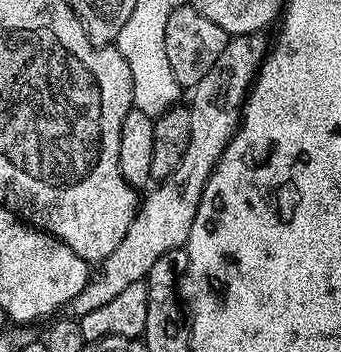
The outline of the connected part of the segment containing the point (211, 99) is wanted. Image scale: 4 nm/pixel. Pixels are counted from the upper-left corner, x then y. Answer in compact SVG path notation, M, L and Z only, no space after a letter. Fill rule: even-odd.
M261 33L231 37L226 43L224 52L220 52L216 59L216 64L208 68L204 80L200 80L200 84L196 84L189 91L188 148L184 148L180 164L176 164L174 171L167 178L161 179L141 199L138 214L132 220L132 224L128 224L124 240L120 240L120 244L112 248L112 252L104 261L97 263L82 291L70 301L68 310L71 315L81 316L92 312L92 308L100 308L110 303L119 292L124 292L124 288L137 282L145 282L148 272L152 272L152 264L156 264L156 260L160 260L164 252L181 250L185 247L192 232L192 220L196 218L196 208L204 184L214 171L224 148L238 130L238 123L242 117L242 103L245 102L254 76L258 73L263 58L266 57L268 42L262 37Z

